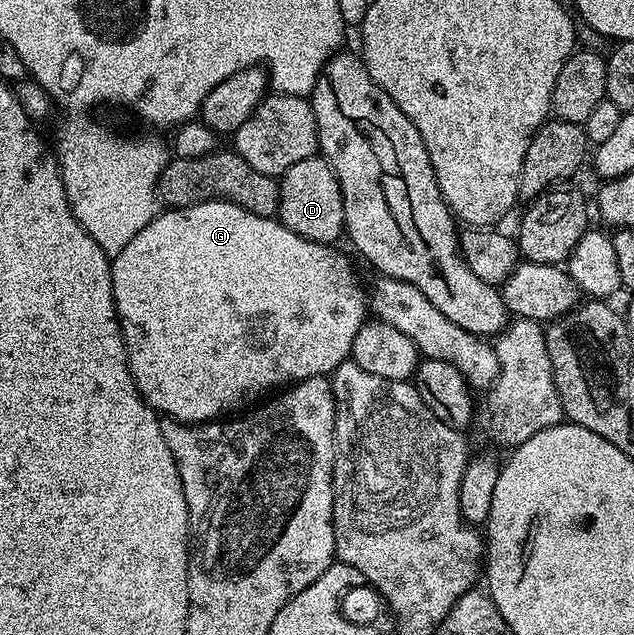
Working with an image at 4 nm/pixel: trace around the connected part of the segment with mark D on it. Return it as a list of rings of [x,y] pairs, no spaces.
[[[322,157],[297,161],[279,179],[279,213],[280,223],[293,233],[305,237],[314,243],[334,244],[338,235],[344,234],[345,201],[337,173],[327,160]]]

